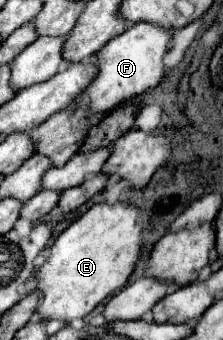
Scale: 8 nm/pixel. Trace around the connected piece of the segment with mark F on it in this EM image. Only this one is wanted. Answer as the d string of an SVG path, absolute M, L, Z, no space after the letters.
M136 22L124 34L112 38L96 54L98 76L94 78L90 88L86 88L88 106L96 112L110 112L116 106L132 100L134 96L140 96L142 92L156 88L166 74L164 56L170 50L172 38L174 38L172 28L162 28L150 22Z

